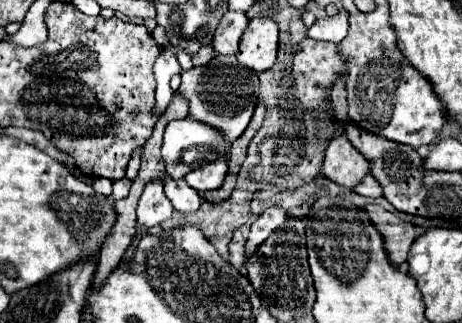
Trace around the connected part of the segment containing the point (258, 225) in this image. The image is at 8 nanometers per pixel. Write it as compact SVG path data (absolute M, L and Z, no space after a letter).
M274 206L274 208L266 208L258 220L252 224L250 228L250 234L246 238L246 256L254 254L254 250L274 232L278 230L282 224L286 224L288 216L286 216L286 210L280 208L280 206Z

